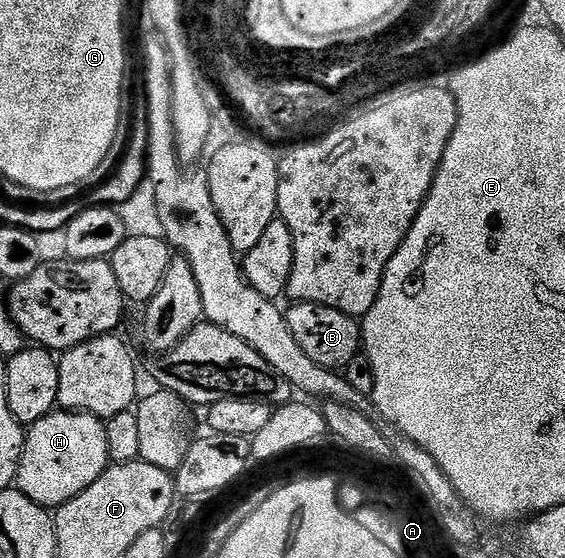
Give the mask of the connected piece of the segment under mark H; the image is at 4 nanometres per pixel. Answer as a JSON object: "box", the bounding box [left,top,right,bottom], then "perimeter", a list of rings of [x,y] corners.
{"box":[17,411,109,507],"perimeter":[[[52,411],[33,422],[25,433],[23,454],[19,460],[17,488],[33,503],[44,507],[58,507],[69,499],[81,495],[85,487],[89,487],[107,470],[109,464],[109,447],[105,439],[106,424],[92,413],[76,413],[74,411]]]}

